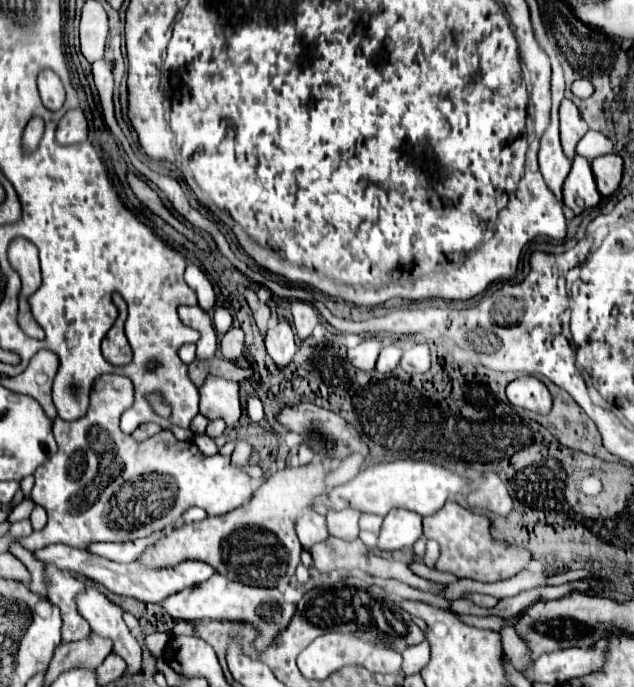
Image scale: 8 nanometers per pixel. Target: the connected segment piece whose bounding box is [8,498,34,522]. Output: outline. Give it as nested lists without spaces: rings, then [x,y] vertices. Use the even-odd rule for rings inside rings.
[[[26,498],[24,502],[20,502],[20,504],[12,510],[12,514],[8,516],[8,522],[18,522],[18,520],[28,518],[30,512],[32,512],[32,506],[34,506],[34,502],[32,502],[30,498]]]

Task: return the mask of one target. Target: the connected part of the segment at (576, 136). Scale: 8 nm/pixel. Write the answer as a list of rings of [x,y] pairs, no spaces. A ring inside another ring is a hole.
[[[564,98],[560,104],[560,138],[562,138],[564,154],[570,160],[574,158],[576,144],[584,136],[584,132],[588,132],[588,124],[582,120],[576,104],[572,100]]]

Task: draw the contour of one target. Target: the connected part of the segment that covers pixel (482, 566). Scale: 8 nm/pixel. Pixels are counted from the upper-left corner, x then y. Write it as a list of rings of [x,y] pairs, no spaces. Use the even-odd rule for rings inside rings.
[[[446,502],[444,508],[440,508],[436,514],[424,516],[424,536],[434,538],[440,544],[440,558],[436,562],[436,568],[458,578],[472,578],[480,582],[506,580],[526,568],[530,554],[504,542],[494,542],[490,538],[488,526],[490,522],[484,516],[472,514],[456,502]]]

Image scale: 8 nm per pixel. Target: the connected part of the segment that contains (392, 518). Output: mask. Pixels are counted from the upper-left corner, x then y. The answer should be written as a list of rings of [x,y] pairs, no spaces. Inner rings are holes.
[[[394,508],[384,516],[378,548],[386,552],[400,550],[404,546],[412,546],[420,536],[422,536],[422,516],[404,508]]]

